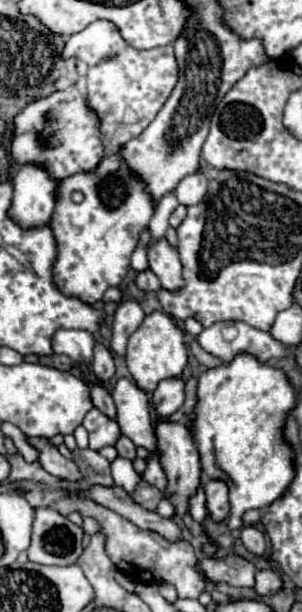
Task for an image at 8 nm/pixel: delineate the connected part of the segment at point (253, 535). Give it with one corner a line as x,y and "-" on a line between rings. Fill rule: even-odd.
245,525
241,529
241,541
243,545
255,553
255,555
263,555
265,551
265,535
255,527
255,525

